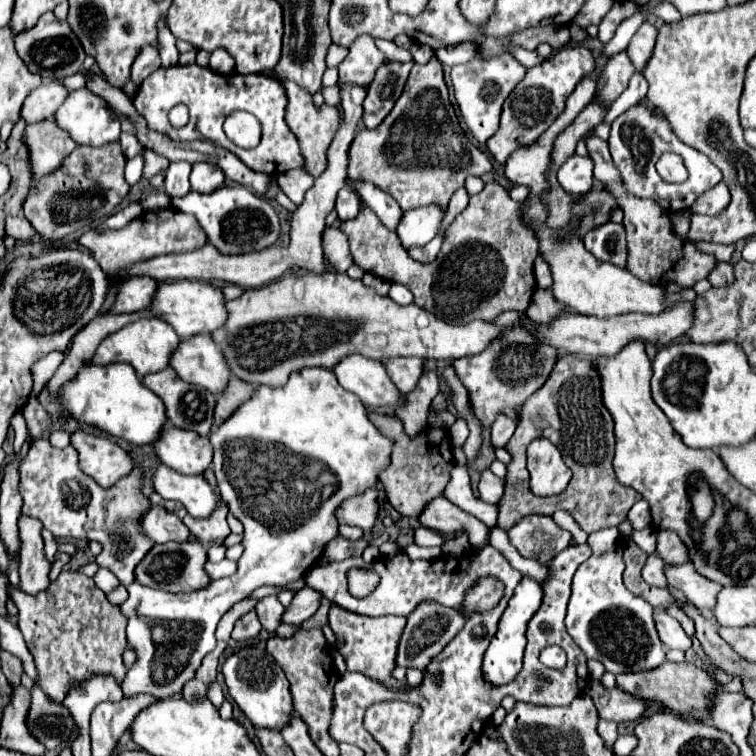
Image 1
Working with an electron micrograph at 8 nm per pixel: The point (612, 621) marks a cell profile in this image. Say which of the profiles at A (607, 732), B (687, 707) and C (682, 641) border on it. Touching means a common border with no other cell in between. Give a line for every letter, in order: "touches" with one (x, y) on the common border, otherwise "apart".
A: apart
B: touches (641, 671)
C: touches (656, 630)

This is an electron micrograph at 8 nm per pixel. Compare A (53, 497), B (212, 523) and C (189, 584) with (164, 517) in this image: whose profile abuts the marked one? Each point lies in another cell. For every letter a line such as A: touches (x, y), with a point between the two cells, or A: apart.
A: touches (140, 529)
B: touches (185, 525)
C: touches (171, 541)

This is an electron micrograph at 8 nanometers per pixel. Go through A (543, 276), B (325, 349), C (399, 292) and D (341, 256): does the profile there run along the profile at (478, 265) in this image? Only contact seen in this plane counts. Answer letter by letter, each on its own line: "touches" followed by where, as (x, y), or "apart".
A: touches (533, 271)
B: touches (449, 321)
C: touches (408, 288)
D: touches (348, 244)

